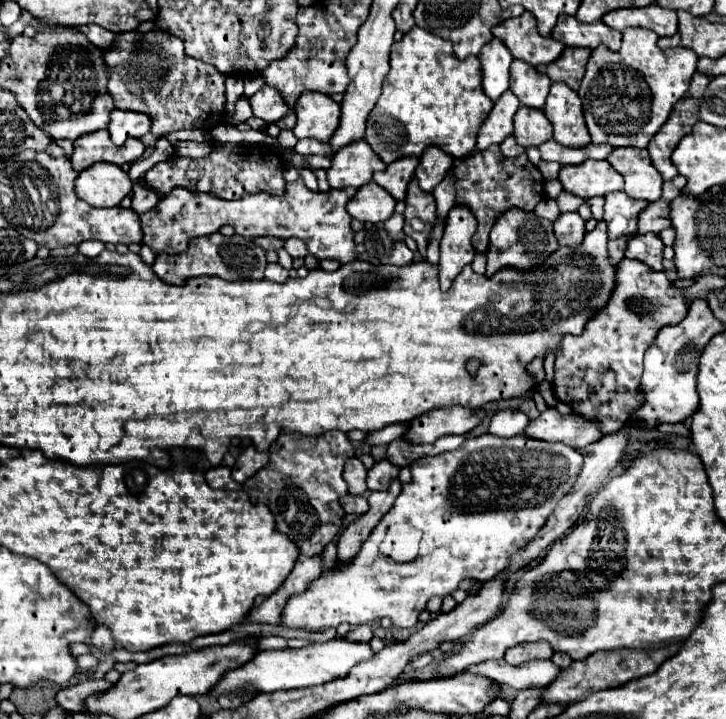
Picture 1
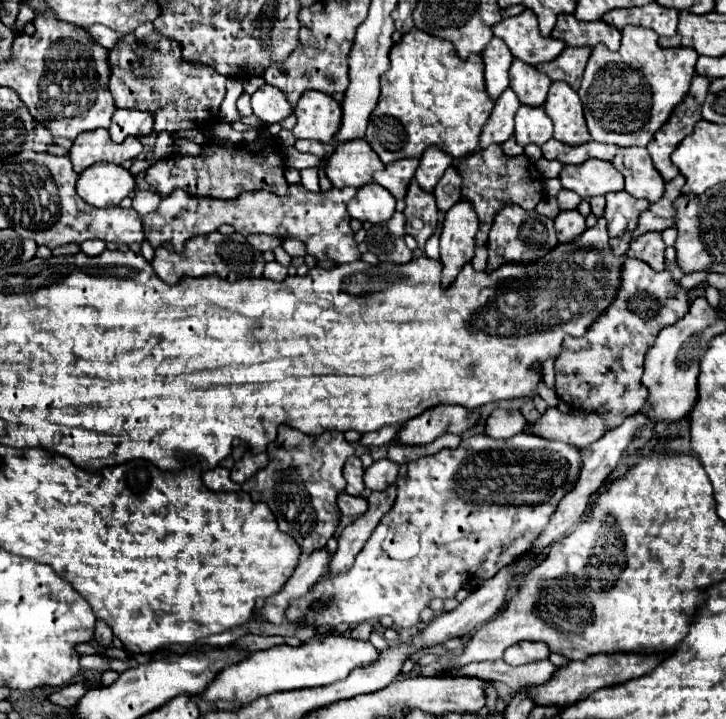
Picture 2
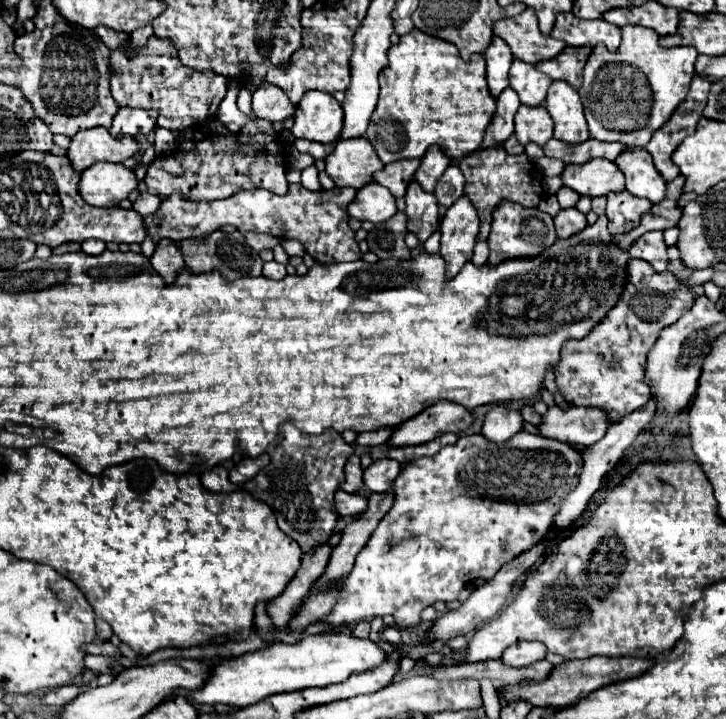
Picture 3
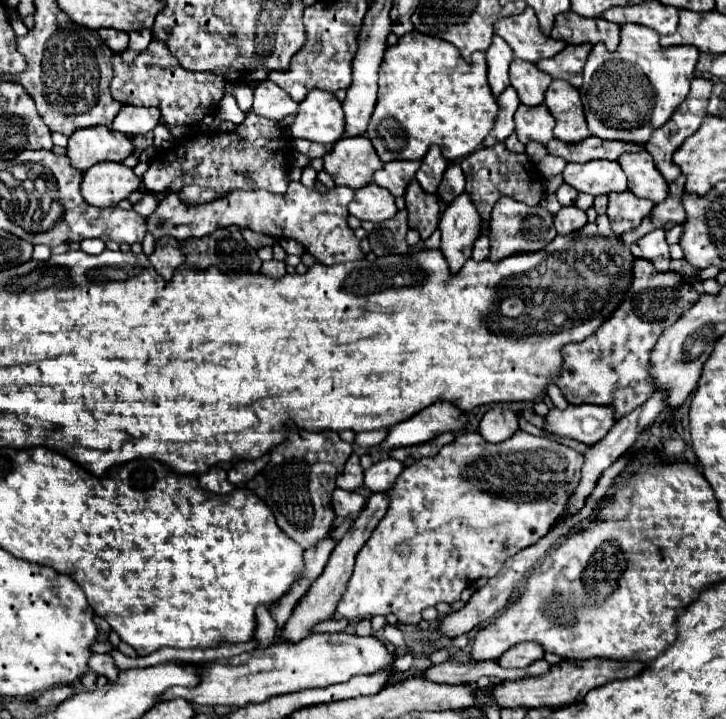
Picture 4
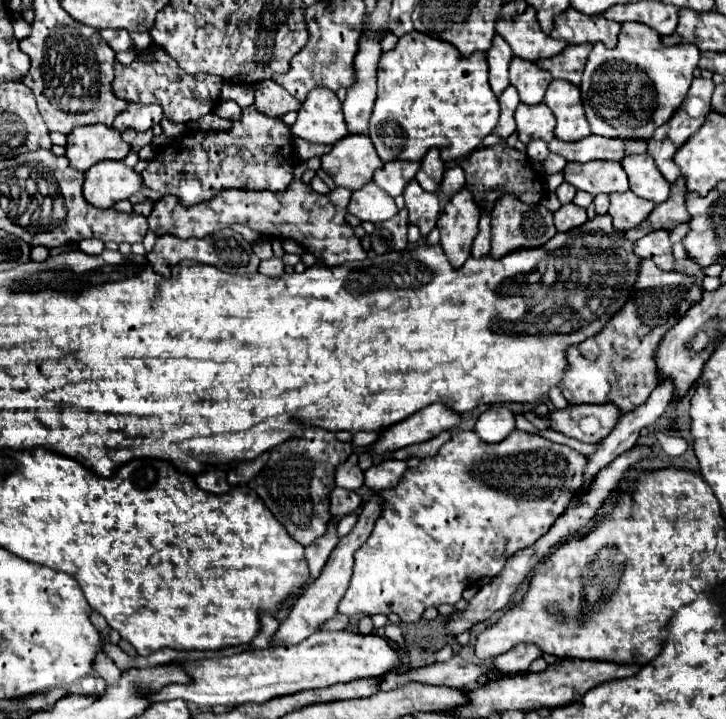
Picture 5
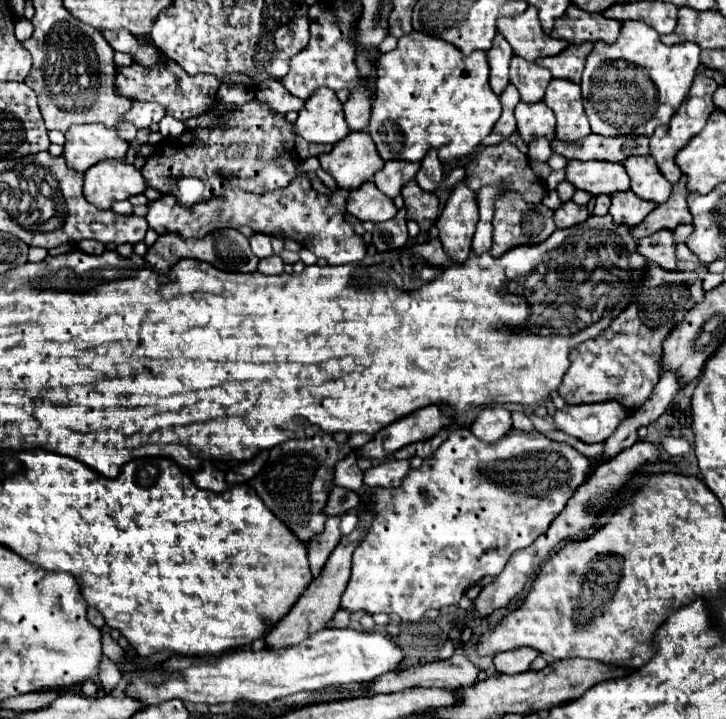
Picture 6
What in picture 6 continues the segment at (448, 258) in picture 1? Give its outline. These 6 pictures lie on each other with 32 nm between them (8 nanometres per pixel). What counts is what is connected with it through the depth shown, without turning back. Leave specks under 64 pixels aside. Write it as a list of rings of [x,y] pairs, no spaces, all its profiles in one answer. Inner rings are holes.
[[[462,182],[450,194],[436,226],[440,230],[440,242],[452,262],[462,264],[472,246],[472,236],[478,222],[476,194]]]

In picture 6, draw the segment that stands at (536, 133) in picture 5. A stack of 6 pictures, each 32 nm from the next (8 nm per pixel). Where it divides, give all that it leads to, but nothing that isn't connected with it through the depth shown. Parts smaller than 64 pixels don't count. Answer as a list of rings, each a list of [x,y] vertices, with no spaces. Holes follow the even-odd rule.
[[[520,102],[516,106],[516,122],[518,122],[518,134],[528,144],[534,138],[554,138],[554,124],[556,118],[552,116],[552,110],[544,102],[536,104],[524,104]]]

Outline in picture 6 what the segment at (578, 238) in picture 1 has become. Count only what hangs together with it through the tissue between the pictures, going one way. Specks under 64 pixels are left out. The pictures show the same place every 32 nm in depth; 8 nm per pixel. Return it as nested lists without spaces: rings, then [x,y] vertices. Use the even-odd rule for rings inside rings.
[[[564,202],[556,212],[554,212],[554,222],[556,222],[556,228],[564,230],[564,228],[570,228],[570,226],[576,226],[580,222],[584,222],[588,218],[588,212],[584,206],[578,206],[574,202]]]

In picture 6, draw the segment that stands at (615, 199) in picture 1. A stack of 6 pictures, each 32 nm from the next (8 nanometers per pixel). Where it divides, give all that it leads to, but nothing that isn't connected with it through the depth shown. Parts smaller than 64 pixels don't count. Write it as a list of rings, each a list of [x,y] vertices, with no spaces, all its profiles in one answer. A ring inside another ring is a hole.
[[[626,190],[612,194],[610,214],[616,224],[626,224],[634,228],[644,220],[644,216],[648,216],[648,212],[652,212],[652,208],[656,208],[656,204],[652,204],[650,200],[640,200],[634,192]]]

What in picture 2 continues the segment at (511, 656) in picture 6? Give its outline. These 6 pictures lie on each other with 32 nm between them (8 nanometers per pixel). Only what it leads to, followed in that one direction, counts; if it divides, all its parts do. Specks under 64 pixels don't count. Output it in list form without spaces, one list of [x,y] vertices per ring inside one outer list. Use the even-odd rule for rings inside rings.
[[[524,642],[524,644],[514,644],[504,652],[504,660],[510,666],[522,666],[534,660],[544,660],[550,656],[550,648],[544,642]]]

